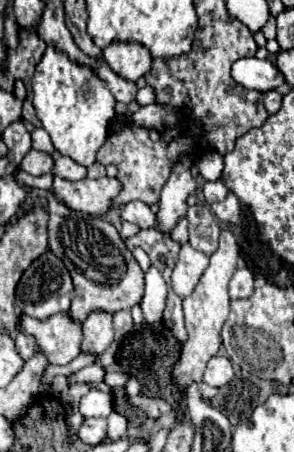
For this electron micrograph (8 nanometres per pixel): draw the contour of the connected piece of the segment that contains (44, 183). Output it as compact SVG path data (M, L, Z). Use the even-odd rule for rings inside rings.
M18 171L16 179L18 179L20 185L24 183L28 187L36 187L36 189L42 189L42 191L52 191L52 181L54 181L54 177L50 173L42 175L42 177L32 177L32 175L24 173L24 171Z

